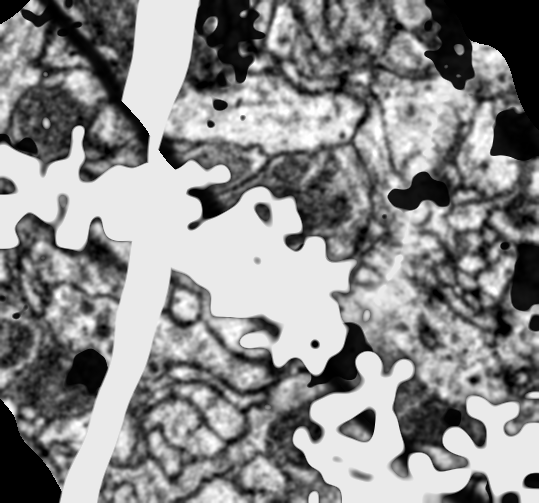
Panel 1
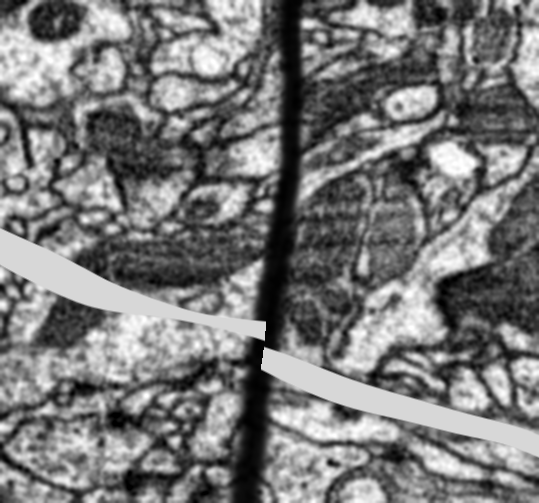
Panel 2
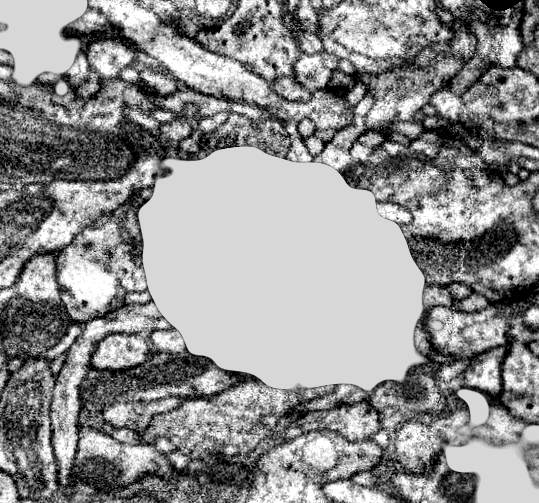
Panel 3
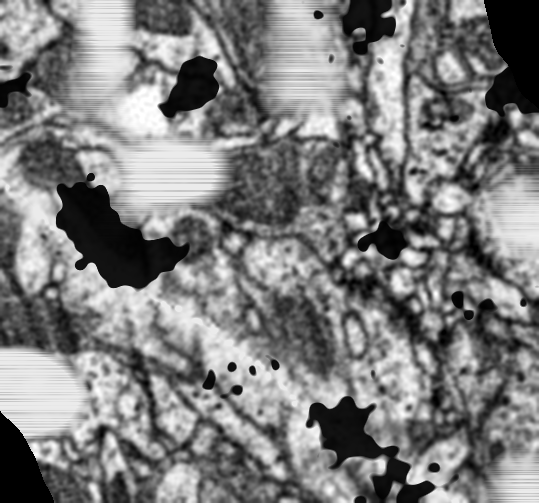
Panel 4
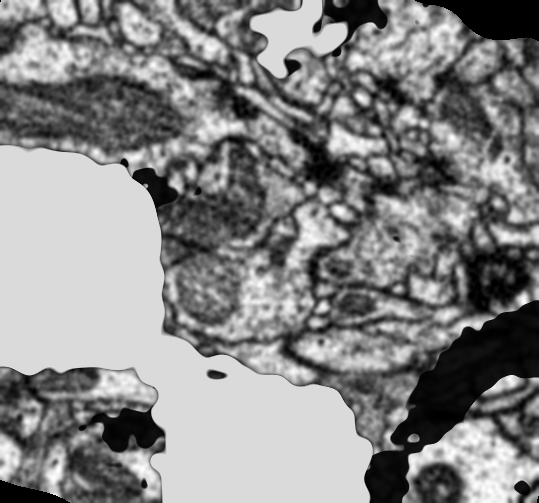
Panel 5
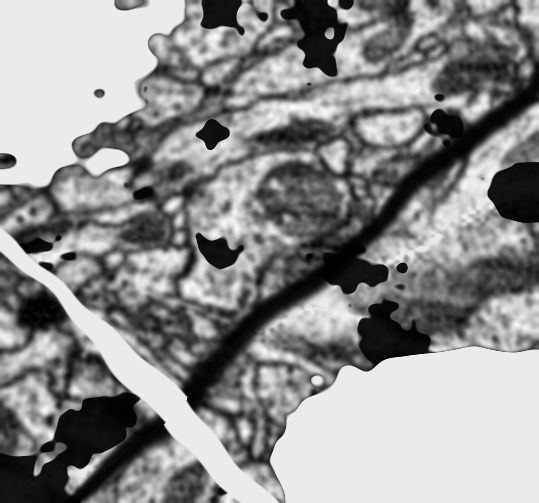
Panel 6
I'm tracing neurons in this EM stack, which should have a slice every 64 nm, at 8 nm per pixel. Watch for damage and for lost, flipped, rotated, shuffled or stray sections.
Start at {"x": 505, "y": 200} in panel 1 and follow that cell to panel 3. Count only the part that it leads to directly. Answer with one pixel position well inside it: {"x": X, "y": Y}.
{"x": 334, "y": 159}

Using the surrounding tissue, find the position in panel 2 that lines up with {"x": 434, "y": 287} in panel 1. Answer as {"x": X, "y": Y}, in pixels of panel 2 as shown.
{"x": 198, "y": 377}

